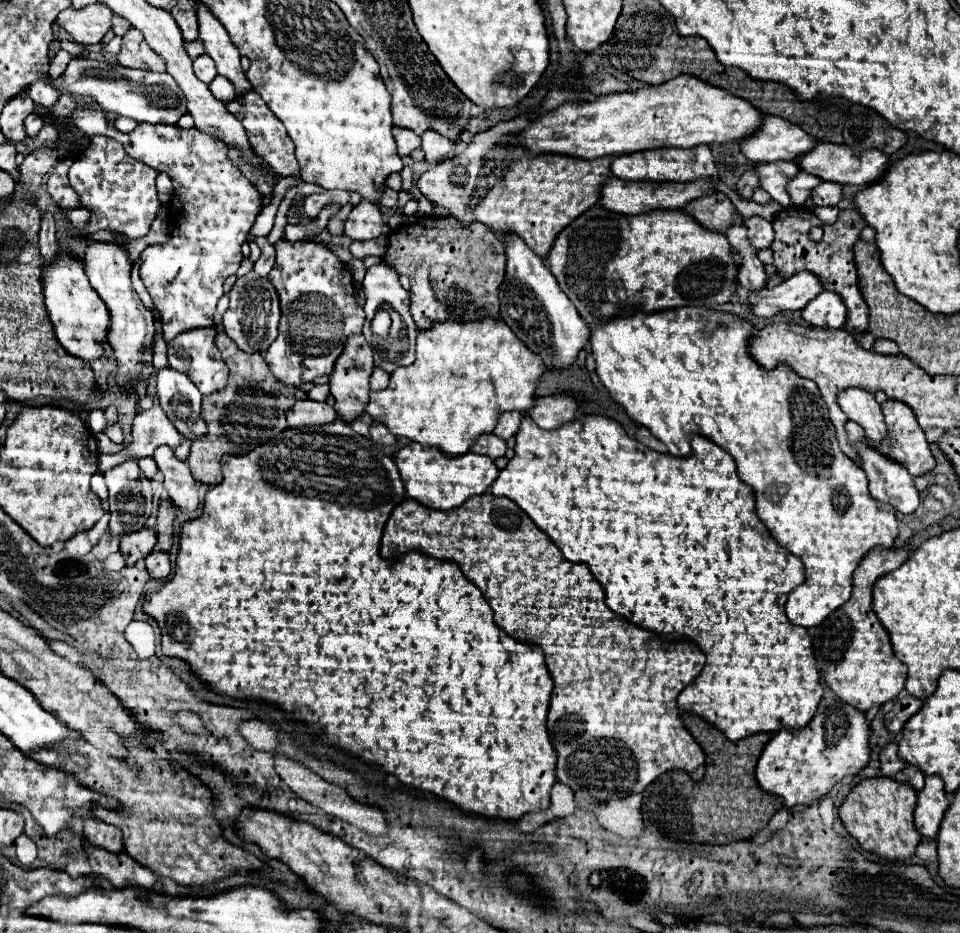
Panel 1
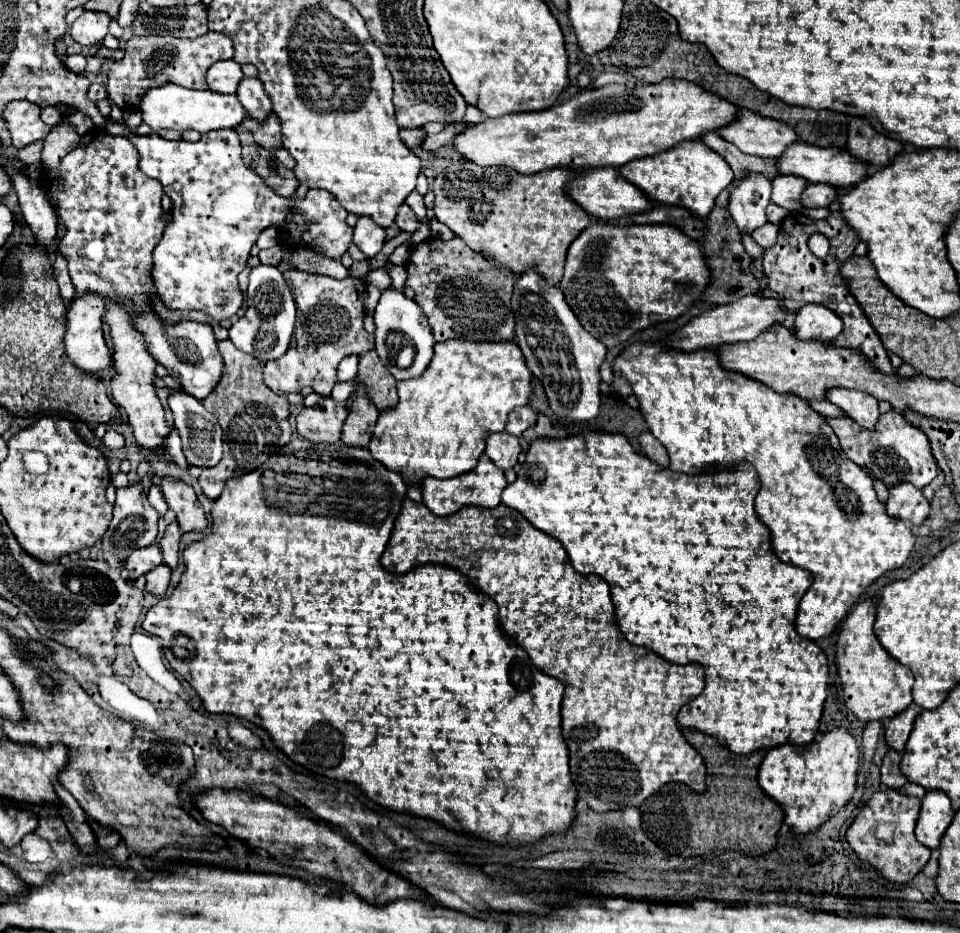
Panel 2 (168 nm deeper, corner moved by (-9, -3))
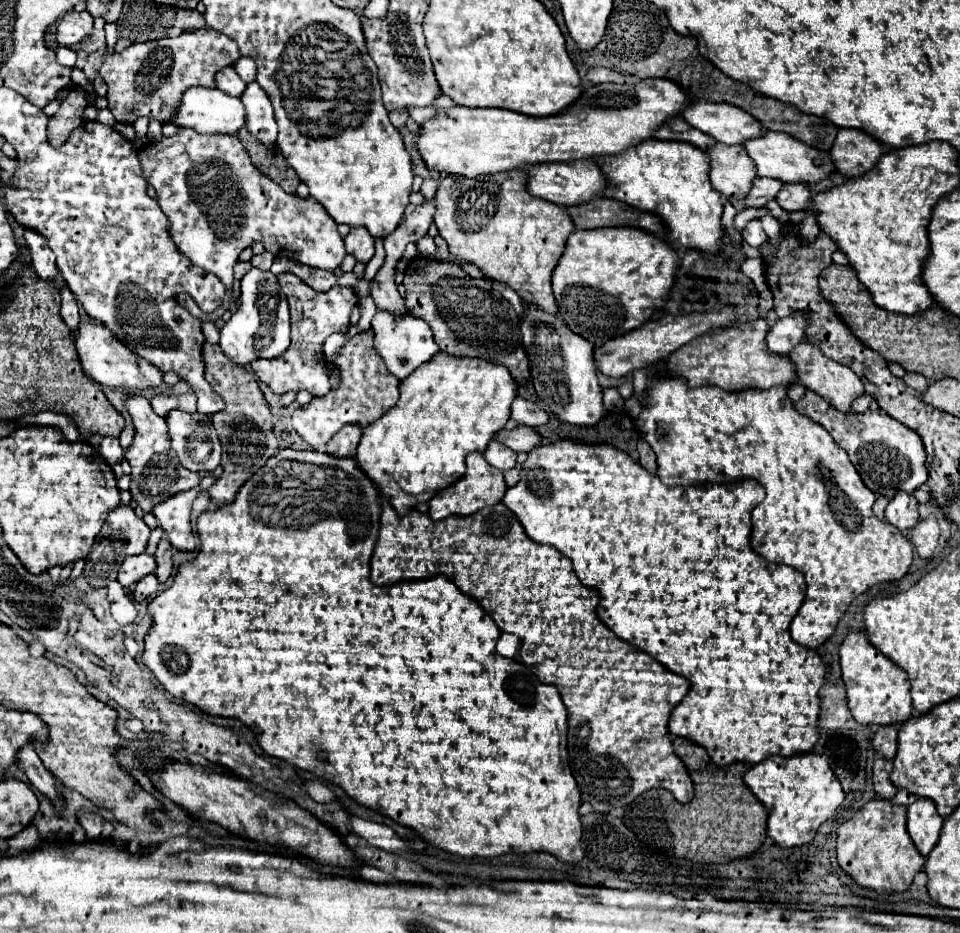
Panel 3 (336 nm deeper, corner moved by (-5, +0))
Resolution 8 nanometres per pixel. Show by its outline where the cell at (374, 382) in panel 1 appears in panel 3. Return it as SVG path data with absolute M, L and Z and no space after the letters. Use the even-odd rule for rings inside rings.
M371 330L355 334L339 352L335 364L343 372L341 386L337 390L331 390L323 398L313 398L309 404L299 406L291 416L297 434L315 450L323 450L333 434L345 424L357 422L361 426L367 426L369 422L391 410L399 400L399 380L395 380L395 376L387 372L381 356L375 352Z

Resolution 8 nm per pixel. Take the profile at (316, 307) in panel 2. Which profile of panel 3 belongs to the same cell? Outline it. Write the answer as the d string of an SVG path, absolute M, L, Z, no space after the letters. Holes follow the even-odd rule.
M279 274L279 284L289 300L291 310L291 346L287 352L275 360L259 360L253 362L253 374L257 380L265 382L275 394L285 394L289 390L309 390L313 396L325 396L329 386L329 368L323 362L323 342L335 332L349 330L349 316L351 310L357 306L357 296L353 288L347 286L333 286L327 292L317 292L307 286L295 274Z

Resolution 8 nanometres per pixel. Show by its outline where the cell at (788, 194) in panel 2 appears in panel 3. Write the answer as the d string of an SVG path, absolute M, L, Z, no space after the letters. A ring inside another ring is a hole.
M757 178L757 180L755 180L755 188L751 190L751 200L747 200L747 204L735 204L735 200L731 200L731 204L733 204L737 210L749 208L749 206L761 208L761 206L765 206L767 202L775 200L775 196L779 194L781 188L783 188L783 182L779 182L779 180L775 180L775 178Z

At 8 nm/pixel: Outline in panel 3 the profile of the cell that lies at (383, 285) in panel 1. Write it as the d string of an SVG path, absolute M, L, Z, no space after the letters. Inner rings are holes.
M379 310L373 316L371 328L375 332L375 350L377 350L377 354L383 358L387 370L393 376L397 376L399 380L407 378L415 368L419 368L423 362L431 360L431 356L435 356L439 352L439 346L435 344L433 336L431 336L431 328L421 318L415 318L409 312L397 316L393 312Z

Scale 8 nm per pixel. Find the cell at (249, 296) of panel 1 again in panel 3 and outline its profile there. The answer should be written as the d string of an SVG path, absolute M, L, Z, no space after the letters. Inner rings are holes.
M251 268L241 278L241 304L229 322L221 328L221 350L235 364L251 364L257 358L277 358L289 348L289 304L277 276L271 270Z

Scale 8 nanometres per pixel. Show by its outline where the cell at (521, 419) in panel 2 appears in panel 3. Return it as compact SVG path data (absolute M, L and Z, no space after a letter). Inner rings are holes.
M517 396L511 404L511 420L525 426L543 426L549 420L549 414L535 402Z

